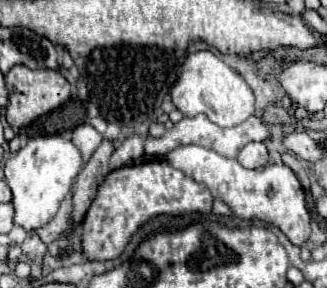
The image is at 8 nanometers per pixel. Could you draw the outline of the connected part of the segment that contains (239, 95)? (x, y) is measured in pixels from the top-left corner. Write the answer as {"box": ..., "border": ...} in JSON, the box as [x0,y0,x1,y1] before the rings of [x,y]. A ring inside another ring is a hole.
{"box":[170,50,254,126],"border":[[[200,50],[194,54],[188,54],[178,80],[170,88],[172,104],[188,118],[196,114],[206,114],[212,122],[220,126],[232,126],[240,124],[240,120],[246,120],[254,114],[254,92],[230,66],[222,62],[214,52]]]}

